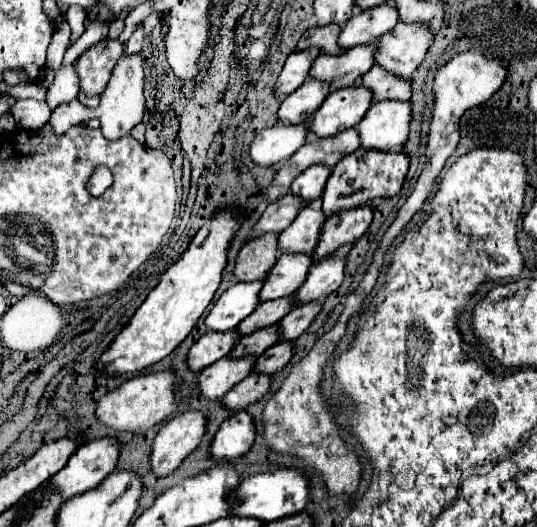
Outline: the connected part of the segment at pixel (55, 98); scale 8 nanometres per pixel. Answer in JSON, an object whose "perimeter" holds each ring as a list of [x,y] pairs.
{"perimeter":[[[69,65],[69,67],[55,71],[55,81],[47,91],[47,103],[51,109],[55,109],[61,103],[73,101],[77,97],[77,93],[79,93],[77,73],[73,71],[73,65]]]}

